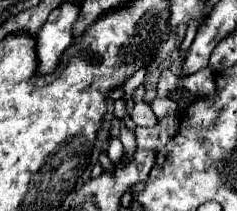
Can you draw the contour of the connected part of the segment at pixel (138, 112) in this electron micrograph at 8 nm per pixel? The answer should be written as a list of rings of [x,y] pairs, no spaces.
[[[137,102],[137,104],[133,106],[131,120],[133,120],[137,126],[145,126],[145,128],[153,128],[153,126],[159,124],[157,116],[155,116],[153,110],[151,110],[151,104],[147,104],[147,102]]]

